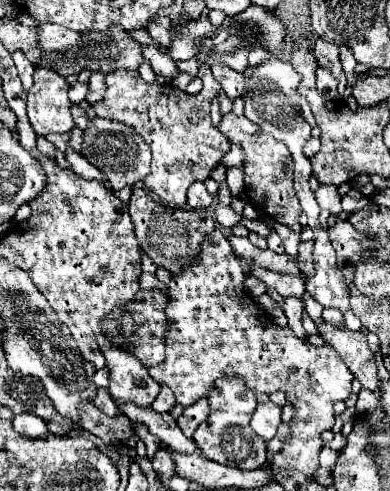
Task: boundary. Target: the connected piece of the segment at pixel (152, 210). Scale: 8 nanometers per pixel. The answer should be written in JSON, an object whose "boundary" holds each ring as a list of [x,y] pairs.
{"boundary":[[[135,185],[133,195],[129,199],[129,215],[133,219],[141,251],[147,253],[155,261],[155,265],[165,267],[171,273],[191,263],[191,259],[195,259],[195,255],[199,253],[201,239],[205,239],[205,235],[215,229],[215,221],[207,211],[185,211],[185,209],[165,207],[153,201],[151,195],[139,185]]]}

